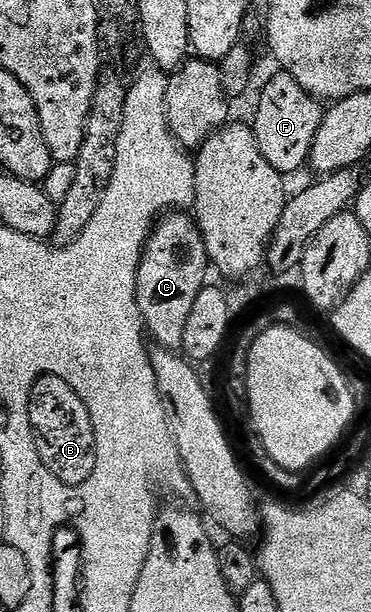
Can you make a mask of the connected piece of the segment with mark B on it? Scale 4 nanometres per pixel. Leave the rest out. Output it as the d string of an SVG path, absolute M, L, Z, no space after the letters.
M45 373L34 383L28 396L28 418L32 424L32 433L36 437L38 455L42 463L57 477L63 485L73 487L86 483L96 466L96 436L94 423L90 419L90 411L80 396L66 383L66 379L56 377L53 373Z

